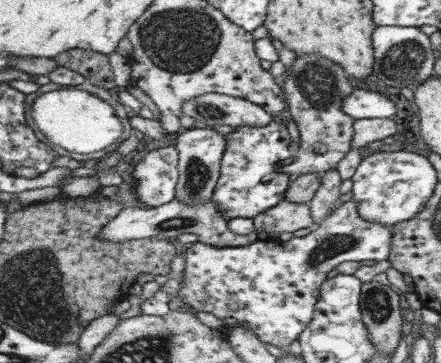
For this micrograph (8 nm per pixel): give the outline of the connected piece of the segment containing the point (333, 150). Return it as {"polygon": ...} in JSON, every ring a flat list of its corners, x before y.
{"polygon":[[304,54,295,59,291,72,283,84,289,104,288,117,299,127,301,138,296,161,290,164,290,174,305,175,337,169,339,162,352,149,356,135,356,119,343,112,344,98,355,88,351,86,350,74,336,62,323,58,320,54]]}

